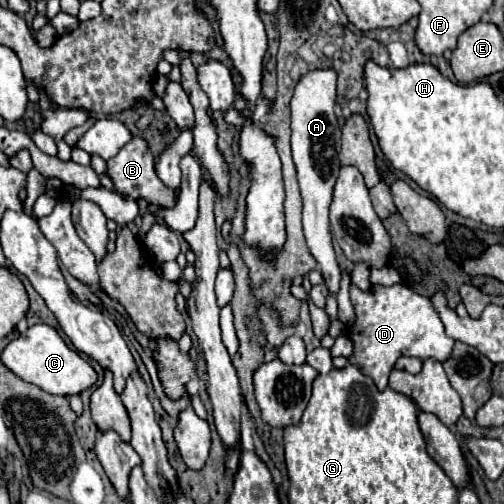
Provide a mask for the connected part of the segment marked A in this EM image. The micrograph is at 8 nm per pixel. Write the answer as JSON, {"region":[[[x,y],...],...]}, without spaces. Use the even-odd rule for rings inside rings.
{"region":[[[334,69],[310,71],[300,79],[292,97],[292,157],[298,169],[298,183],[304,199],[304,235],[308,247],[318,261],[318,269],[324,275],[324,283],[332,295],[340,289],[340,267],[332,247],[332,231],[328,221],[328,207],[332,203],[334,183],[340,171],[340,121],[334,115],[336,103],[336,73]]]}

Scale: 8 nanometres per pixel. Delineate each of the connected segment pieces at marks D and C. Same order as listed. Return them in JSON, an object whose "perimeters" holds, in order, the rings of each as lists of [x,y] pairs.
{"perimeters":[[[[402,283],[392,287],[374,285],[370,293],[364,293],[352,285],[350,301],[356,311],[356,321],[350,327],[350,339],[354,341],[354,355],[350,357],[350,363],[358,365],[366,375],[370,375],[378,389],[388,387],[388,375],[402,355],[418,359],[432,357],[440,363],[450,357],[454,339],[444,333],[444,325],[428,297],[414,293]]],[[[50,325],[28,327],[26,333],[12,339],[2,351],[2,363],[20,379],[52,395],[64,395],[64,397],[78,395],[84,389],[92,387],[98,379],[96,371],[74,349],[70,349],[58,335],[58,331]]]]}

